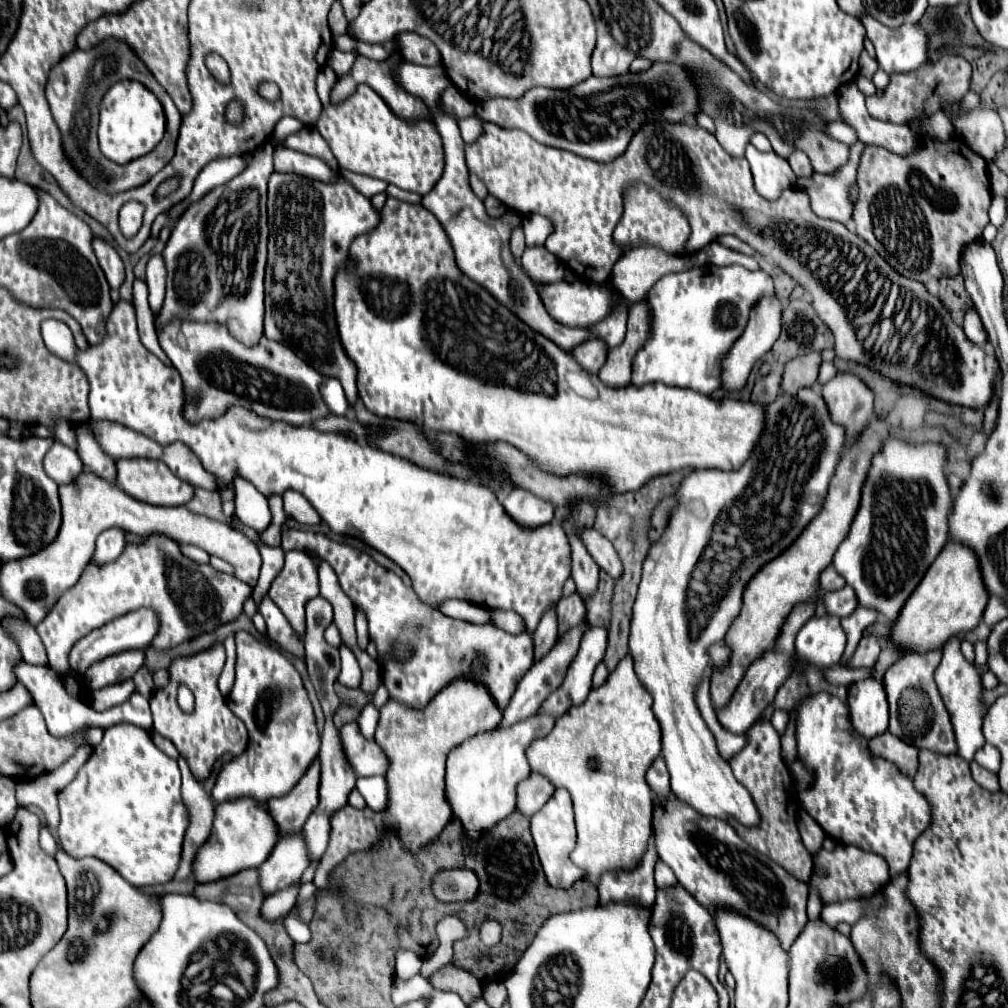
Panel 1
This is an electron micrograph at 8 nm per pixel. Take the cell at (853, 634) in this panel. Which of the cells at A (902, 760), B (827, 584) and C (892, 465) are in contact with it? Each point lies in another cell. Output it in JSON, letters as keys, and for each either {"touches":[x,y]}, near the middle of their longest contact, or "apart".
{"A":"apart","B":"apart","C":{"touches":[871,608]}}

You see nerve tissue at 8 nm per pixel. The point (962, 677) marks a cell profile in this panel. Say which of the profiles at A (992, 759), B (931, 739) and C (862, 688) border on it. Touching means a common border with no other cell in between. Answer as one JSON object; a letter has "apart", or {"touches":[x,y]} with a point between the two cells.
{"A":{"touches":[977,749]},"B":{"touches":[944,702]},"C":"apart"}

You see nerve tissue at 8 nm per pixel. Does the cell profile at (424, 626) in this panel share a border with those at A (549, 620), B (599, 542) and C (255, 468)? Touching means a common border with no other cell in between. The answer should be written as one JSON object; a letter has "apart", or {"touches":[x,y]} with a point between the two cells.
{"A":{"touches":[532,648]},"B":"apart","C":{"touches":[420,600]}}

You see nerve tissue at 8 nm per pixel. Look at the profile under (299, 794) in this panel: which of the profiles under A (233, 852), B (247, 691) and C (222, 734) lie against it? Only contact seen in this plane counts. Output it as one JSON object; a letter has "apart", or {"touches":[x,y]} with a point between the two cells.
{"A":{"touches":[272,820]},"B":{"touches":[293,785]},"C":"apart"}

